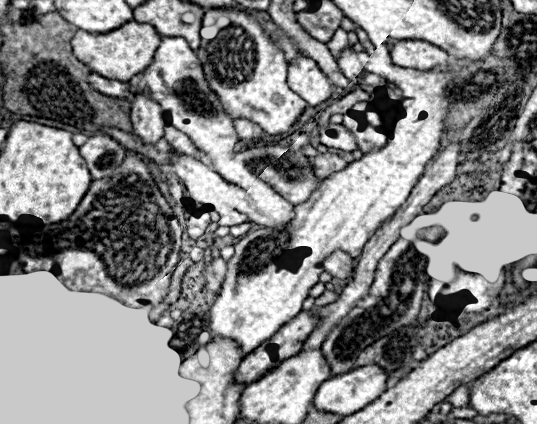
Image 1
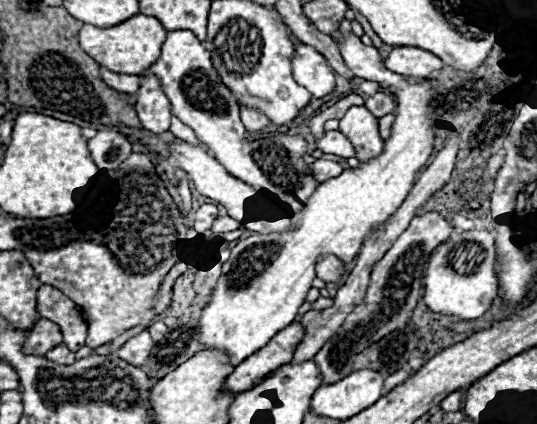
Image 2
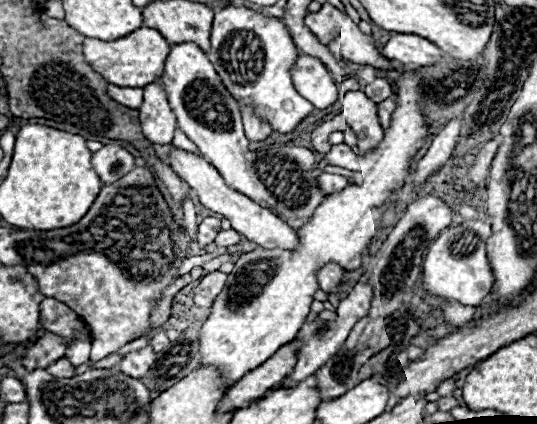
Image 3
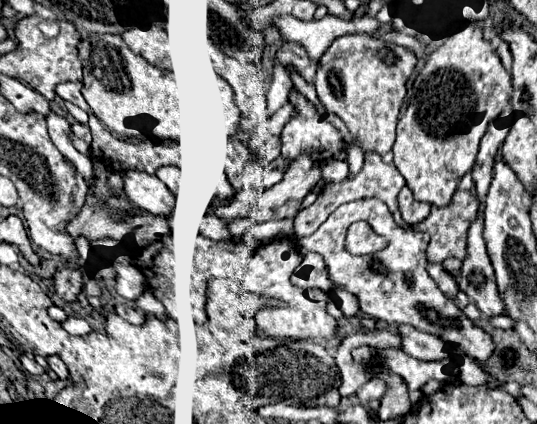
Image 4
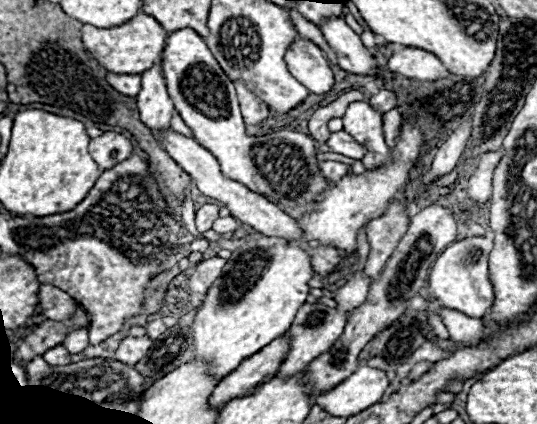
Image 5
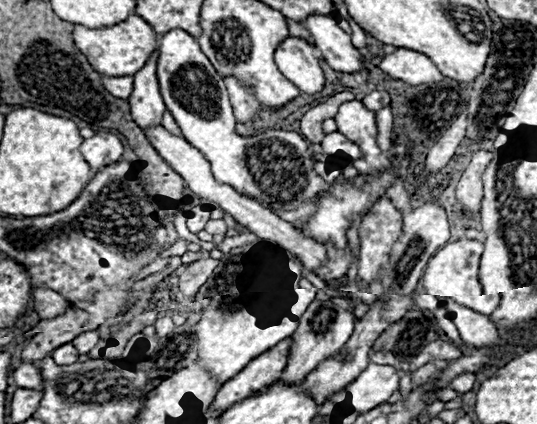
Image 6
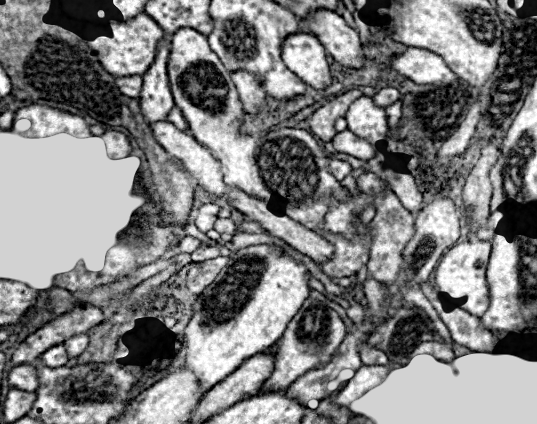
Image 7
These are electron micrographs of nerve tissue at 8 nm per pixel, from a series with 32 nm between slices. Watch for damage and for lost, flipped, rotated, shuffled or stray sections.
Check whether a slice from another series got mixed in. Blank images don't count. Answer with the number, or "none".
4

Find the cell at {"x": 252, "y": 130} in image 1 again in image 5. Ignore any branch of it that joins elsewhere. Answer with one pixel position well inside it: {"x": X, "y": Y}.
{"x": 255, "y": 111}

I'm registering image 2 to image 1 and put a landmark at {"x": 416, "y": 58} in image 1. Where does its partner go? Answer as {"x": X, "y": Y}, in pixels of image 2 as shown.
{"x": 410, "y": 65}

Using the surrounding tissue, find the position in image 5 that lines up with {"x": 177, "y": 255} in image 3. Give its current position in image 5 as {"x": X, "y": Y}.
{"x": 174, "y": 242}

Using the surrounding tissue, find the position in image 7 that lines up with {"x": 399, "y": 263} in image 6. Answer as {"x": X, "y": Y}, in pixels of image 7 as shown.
{"x": 408, "y": 262}

